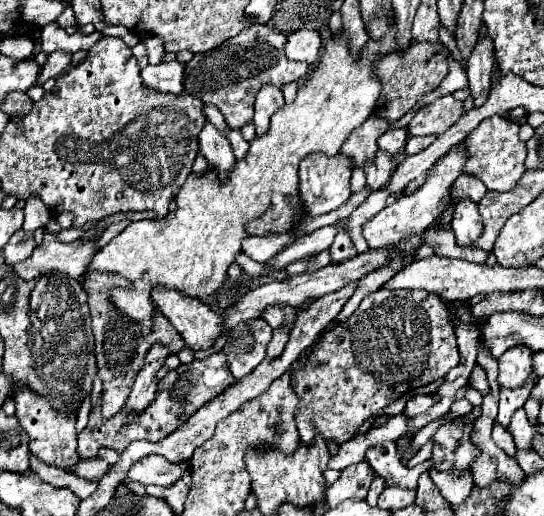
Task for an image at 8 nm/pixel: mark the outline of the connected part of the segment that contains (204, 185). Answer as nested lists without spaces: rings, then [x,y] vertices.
[[[393,18],[389,32],[379,40],[369,38],[357,56],[351,56],[349,52],[349,36],[345,30],[333,36],[311,76],[299,86],[295,100],[281,106],[281,110],[271,116],[269,130],[251,140],[249,152],[233,164],[227,180],[219,180],[213,168],[201,176],[191,172],[177,194],[177,210],[169,212],[163,220],[131,222],[119,236],[95,254],[87,274],[93,270],[115,272],[135,284],[131,290],[115,288],[111,298],[121,312],[141,324],[143,336],[151,332],[149,322],[157,310],[151,300],[153,286],[165,284],[167,288],[205,300],[225,286],[227,268],[241,250],[241,240],[247,238],[245,222],[265,214],[271,206],[271,196],[277,192],[291,196],[295,204],[299,202],[299,162],[313,152],[335,156],[353,128],[367,120],[383,88],[381,80],[377,80],[379,76],[373,72],[373,66],[381,60],[381,56],[397,52],[399,46],[395,34],[397,26]]]

